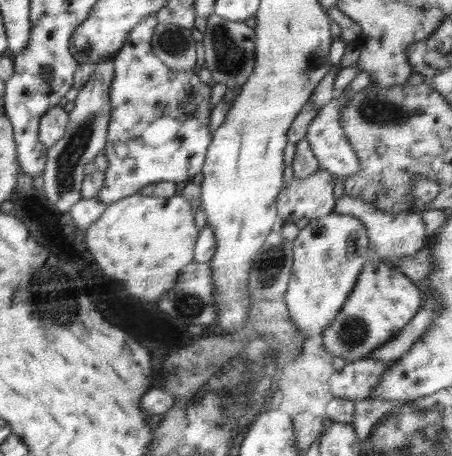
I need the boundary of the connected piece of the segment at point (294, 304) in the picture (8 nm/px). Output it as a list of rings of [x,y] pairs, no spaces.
[[[331,212],[300,229],[293,240],[293,267],[283,300],[303,338],[322,334],[349,298],[365,264],[373,258],[367,228],[349,213]]]

